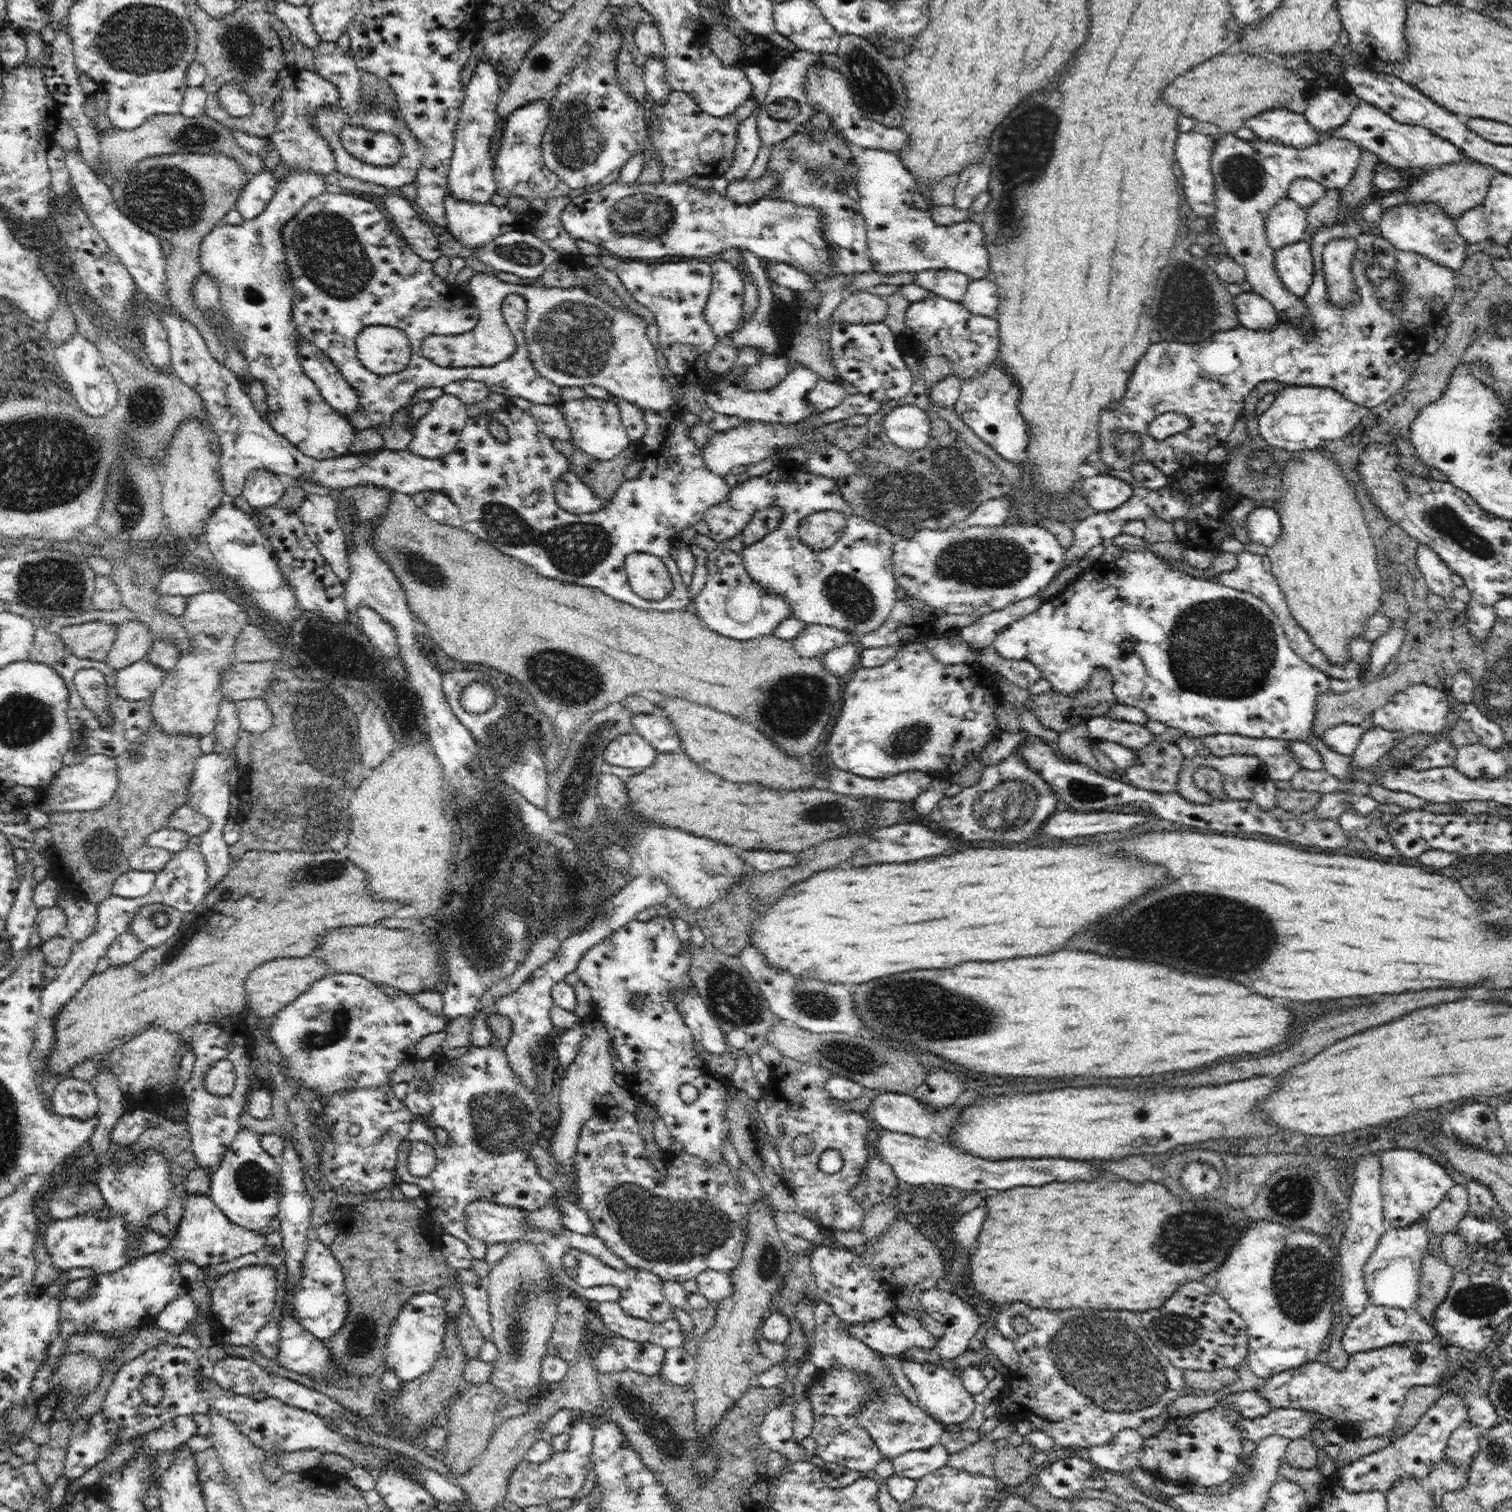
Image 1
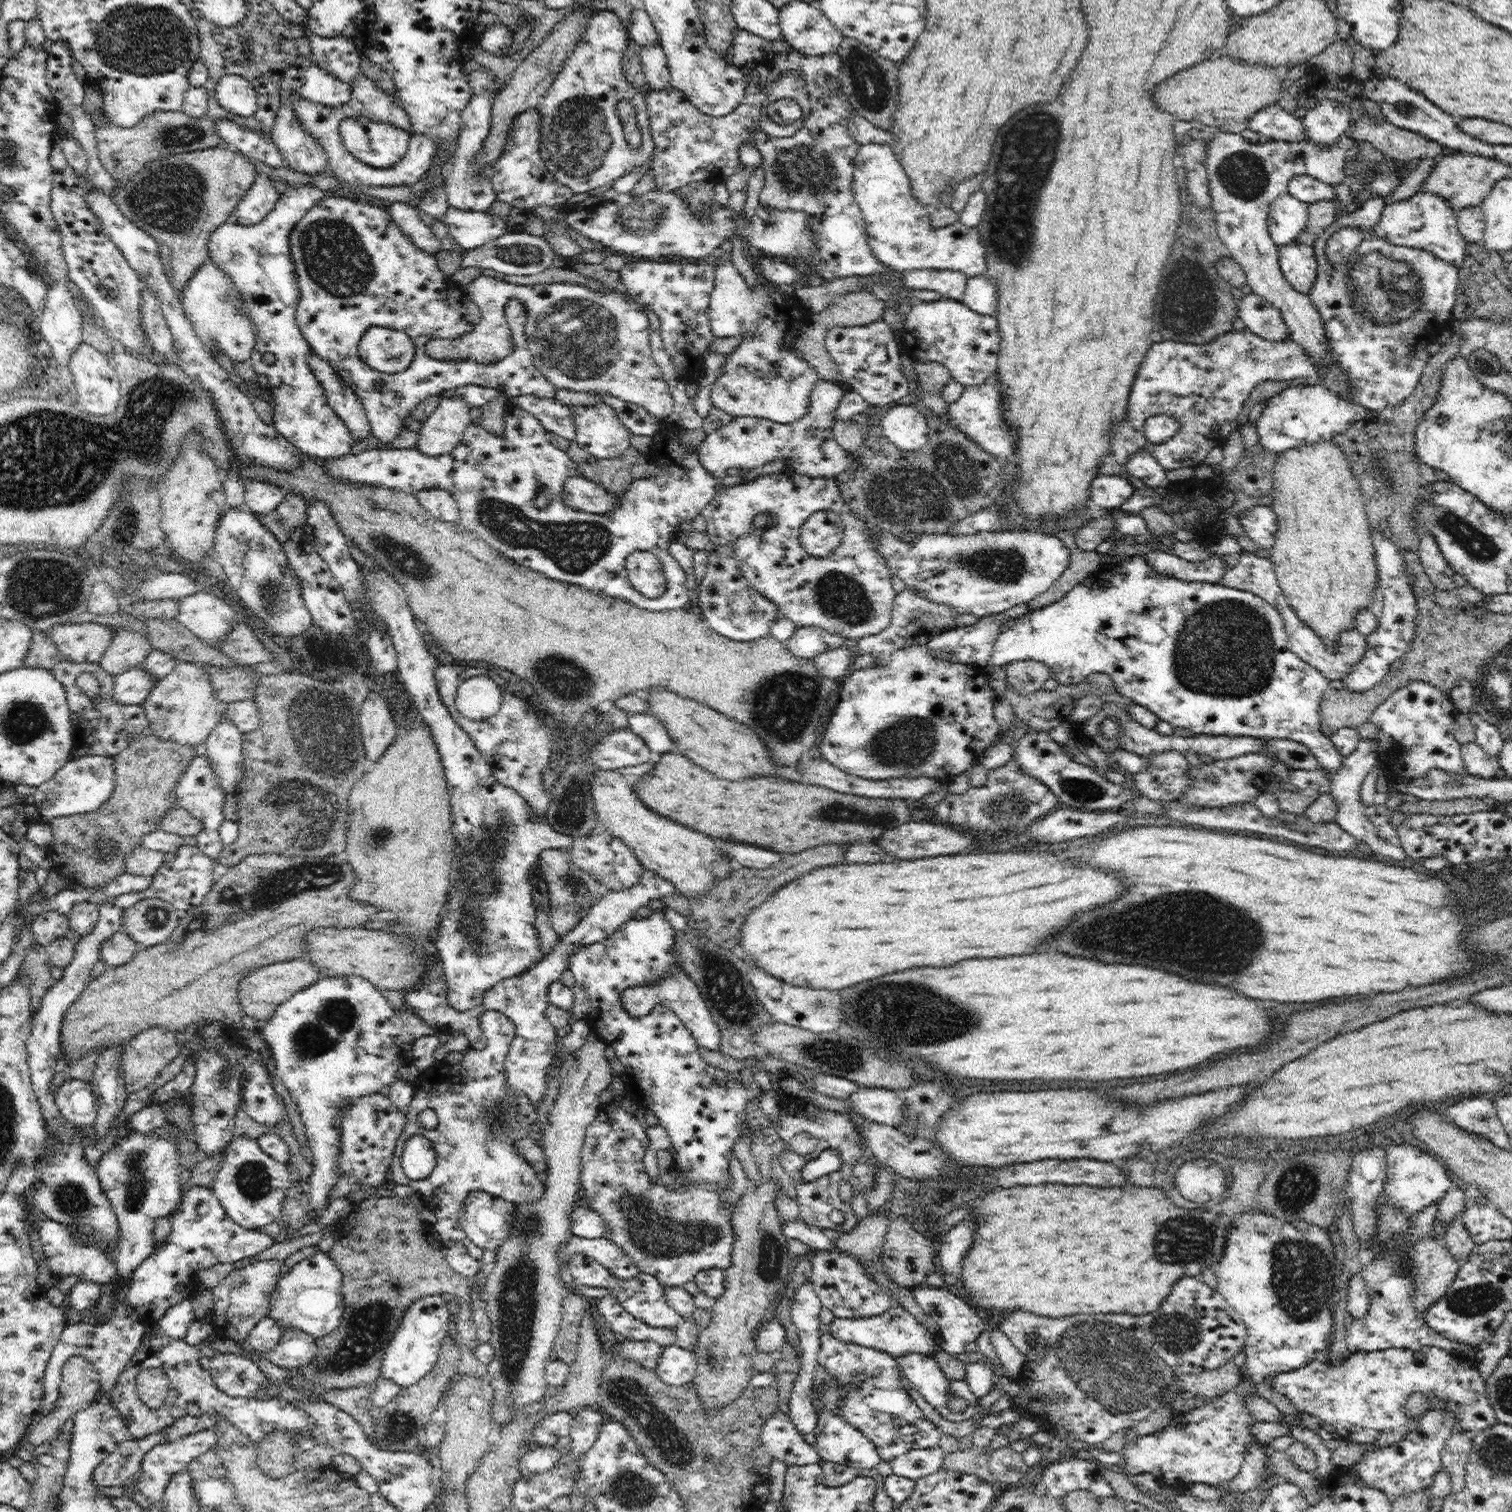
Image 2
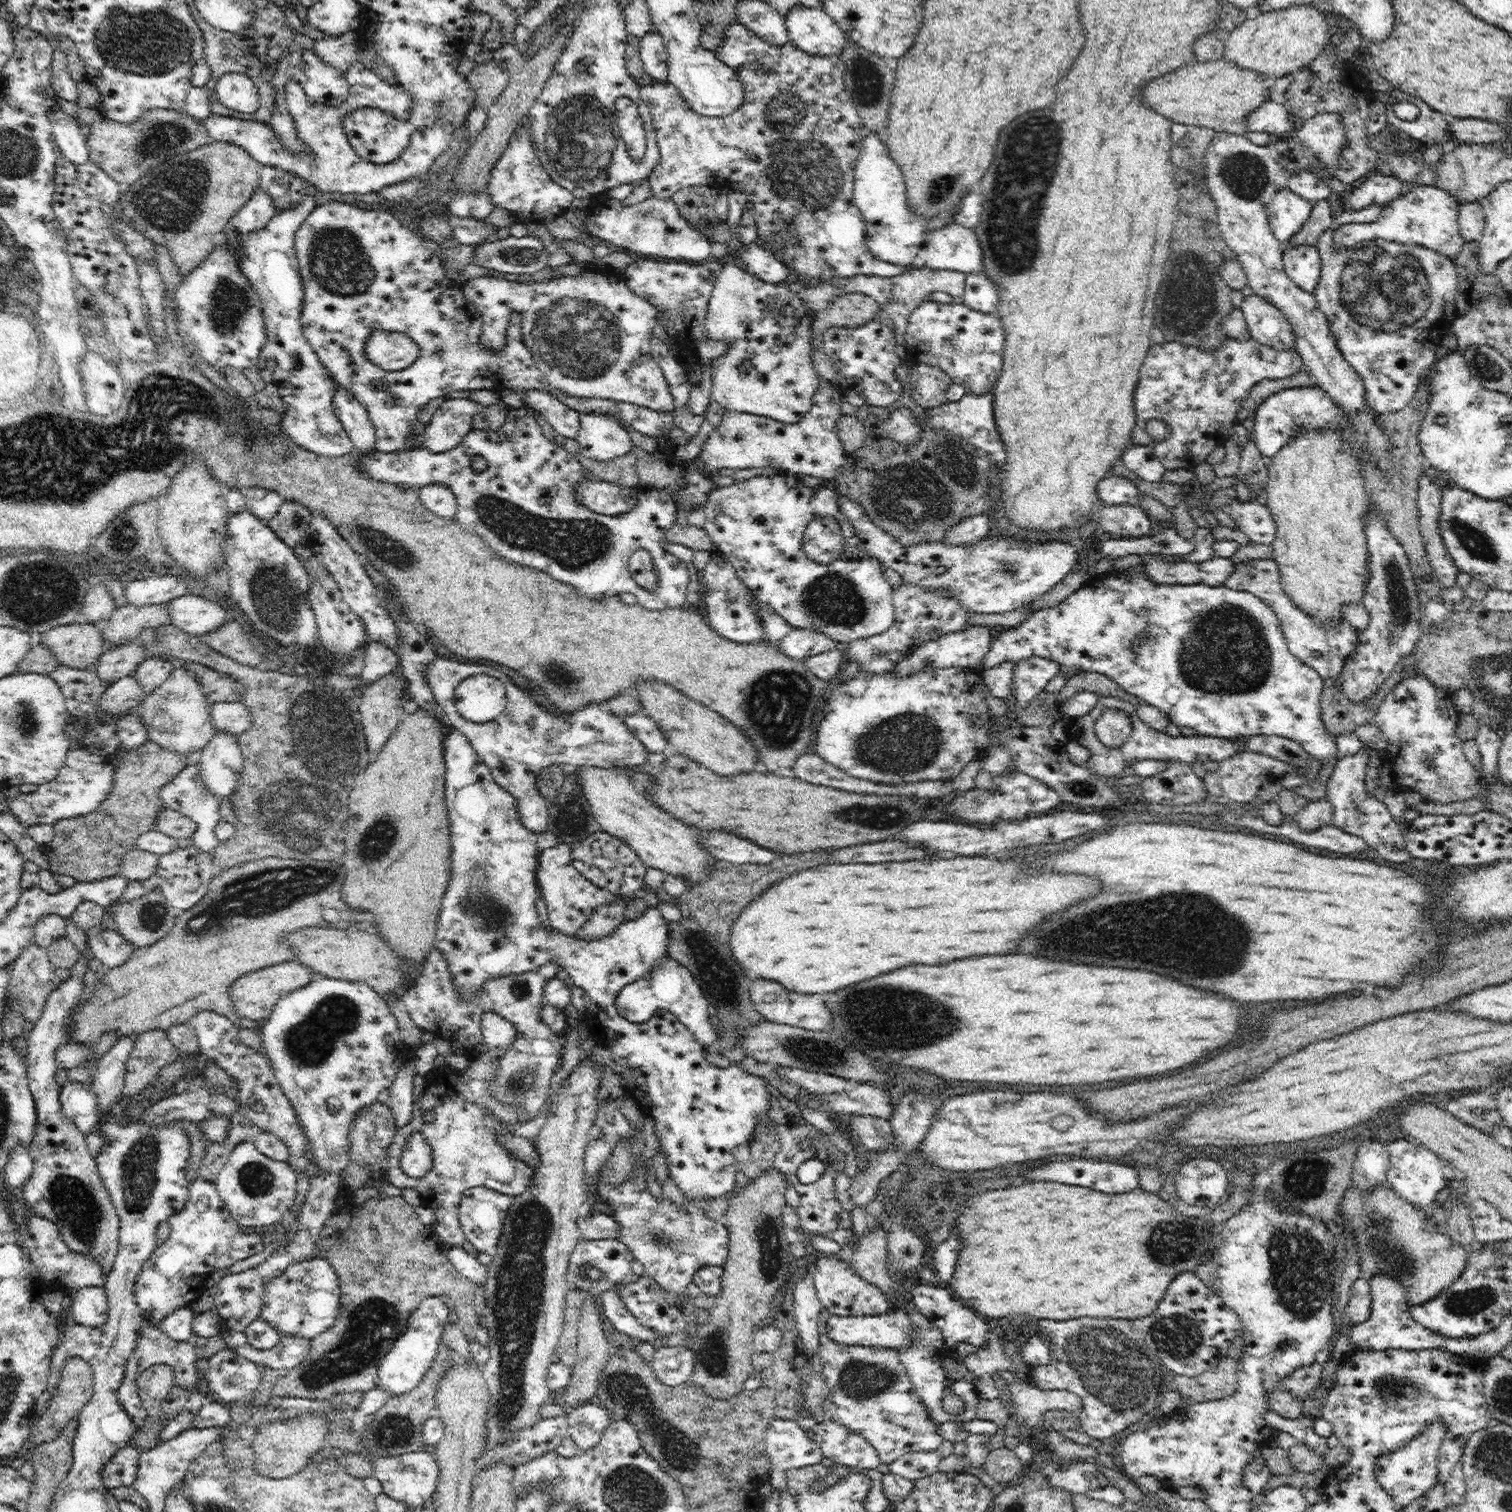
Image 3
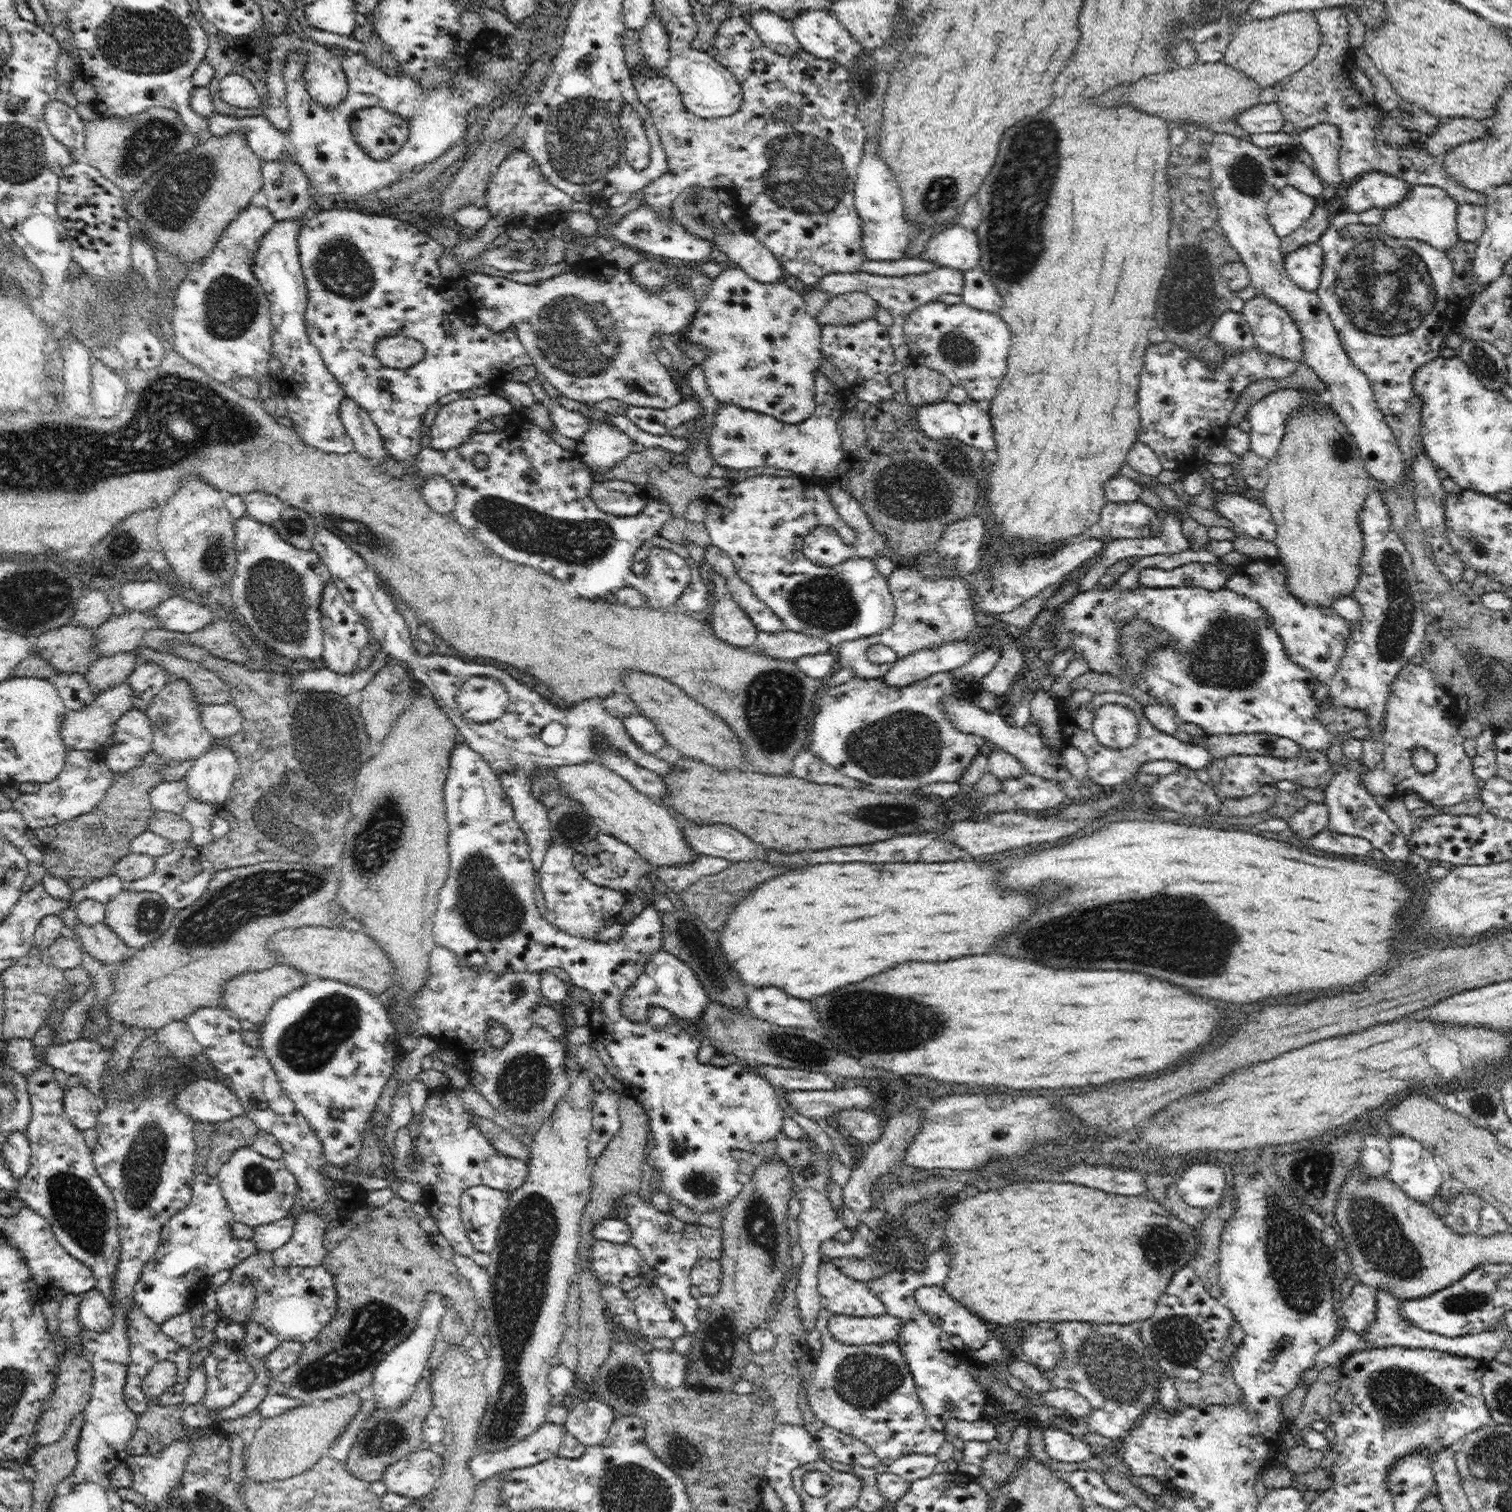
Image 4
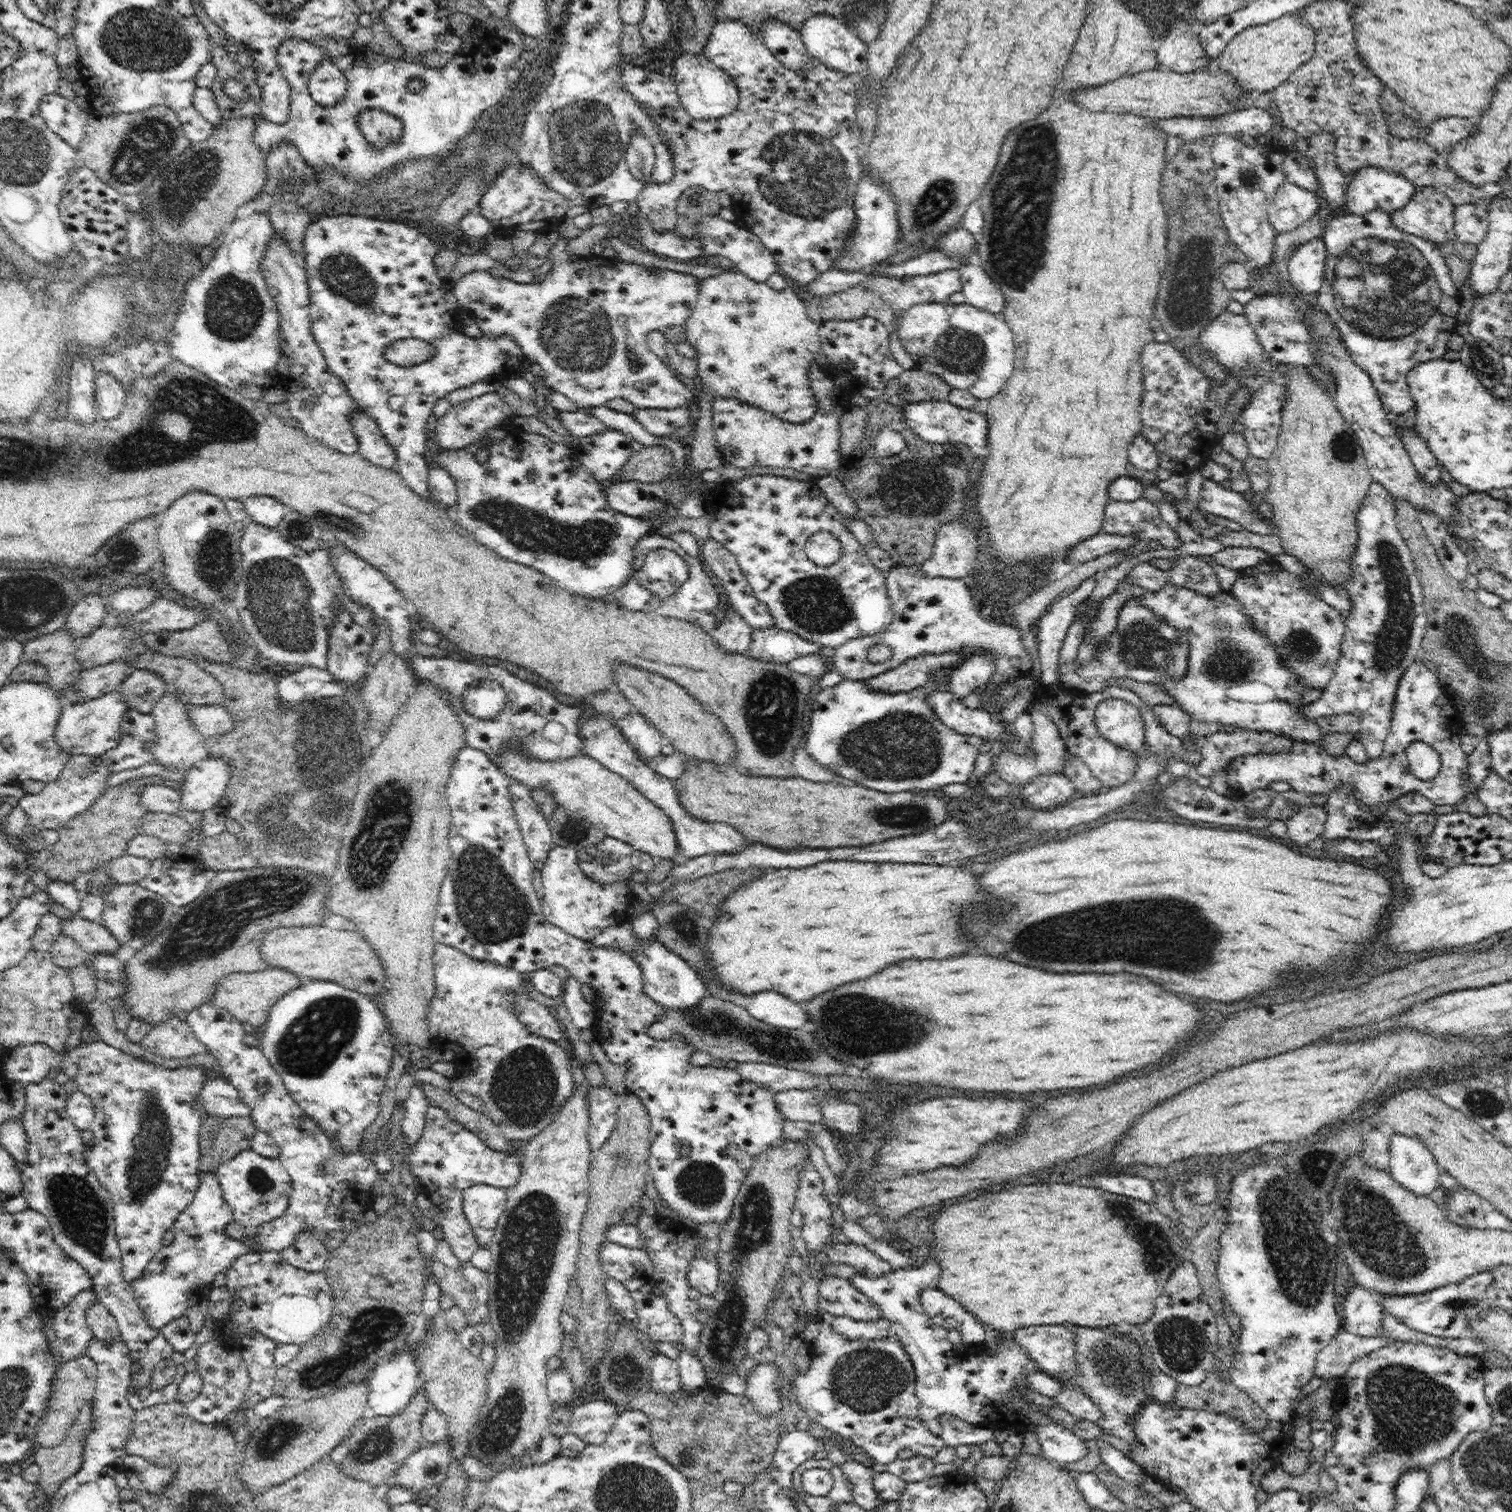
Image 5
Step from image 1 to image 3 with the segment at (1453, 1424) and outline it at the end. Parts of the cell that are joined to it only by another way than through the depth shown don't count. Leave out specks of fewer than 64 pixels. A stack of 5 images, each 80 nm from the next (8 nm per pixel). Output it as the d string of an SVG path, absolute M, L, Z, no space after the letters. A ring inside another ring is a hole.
M1435 1420L1429 1428L1414 1438L1401 1450L1382 1454L1377 1463L1377 1480L1391 1496L1398 1508L1406 1508L1421 1500L1438 1482L1438 1455L1444 1438L1448 1435L1442 1420Z

